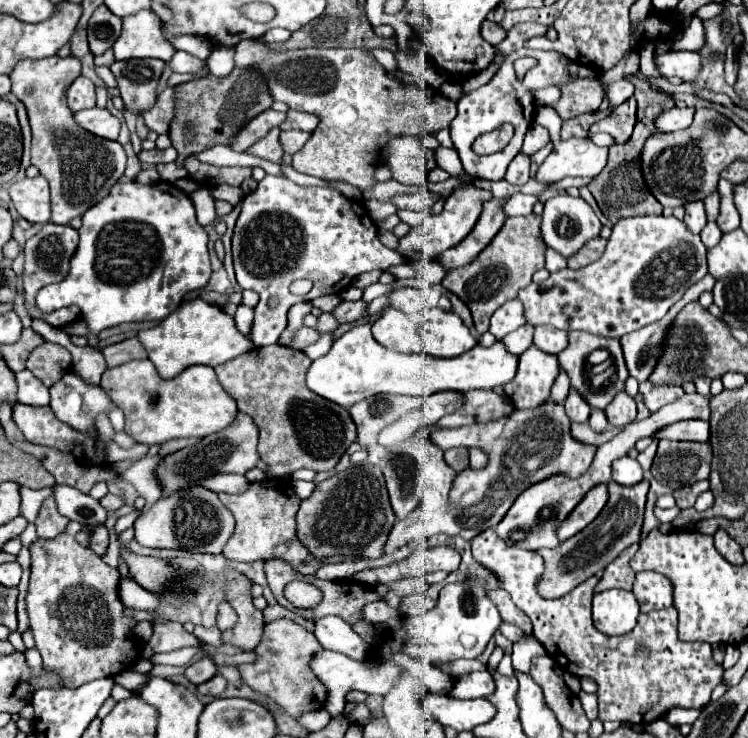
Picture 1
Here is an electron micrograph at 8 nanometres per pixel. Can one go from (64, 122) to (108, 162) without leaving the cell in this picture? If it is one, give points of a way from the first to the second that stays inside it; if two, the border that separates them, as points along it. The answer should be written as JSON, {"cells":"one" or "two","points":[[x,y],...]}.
{"cells":"one","points":[[88,144]]}

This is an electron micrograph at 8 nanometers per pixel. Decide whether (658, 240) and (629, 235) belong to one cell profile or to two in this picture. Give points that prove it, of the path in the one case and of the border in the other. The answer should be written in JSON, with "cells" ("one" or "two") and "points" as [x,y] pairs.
{"cells":"one","points":[[644,240]]}

